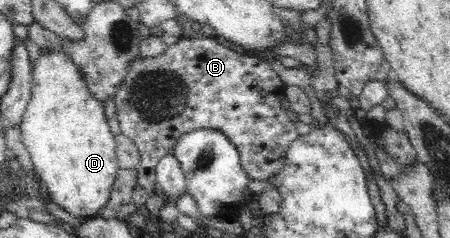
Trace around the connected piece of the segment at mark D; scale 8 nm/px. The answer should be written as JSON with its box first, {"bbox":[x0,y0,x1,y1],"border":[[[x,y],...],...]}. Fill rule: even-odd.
{"bbox":[20,48,120,222],"border":[[[41,48],[41,56],[32,63],[32,96],[20,123],[22,142],[31,154],[35,173],[40,176],[50,200],[83,222],[97,217],[107,204],[120,170],[116,158],[116,136],[111,132],[104,104],[89,93],[84,74],[62,52]]]}

